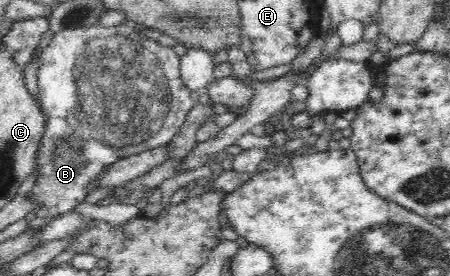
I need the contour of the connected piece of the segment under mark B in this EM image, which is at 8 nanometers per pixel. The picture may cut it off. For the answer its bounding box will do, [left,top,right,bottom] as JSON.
[30,25,194,217]

